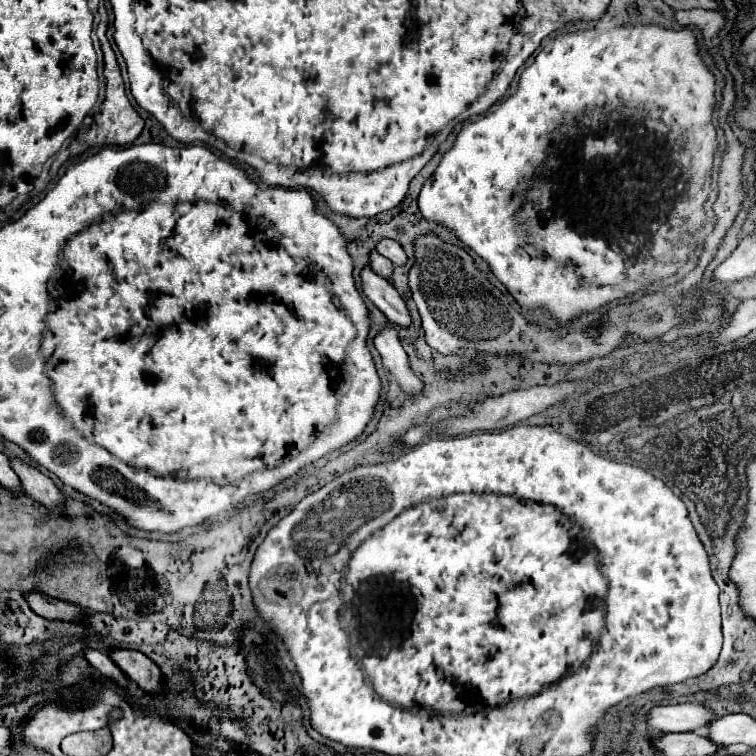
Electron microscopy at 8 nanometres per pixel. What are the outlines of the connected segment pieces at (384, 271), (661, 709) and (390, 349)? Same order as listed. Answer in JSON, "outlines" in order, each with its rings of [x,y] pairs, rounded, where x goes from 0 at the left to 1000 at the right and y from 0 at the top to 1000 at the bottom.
{"outlines":[[[[492,333],[489,339],[489,354],[492,360],[497,360],[500,365],[505,365],[508,370],[519,373],[519,360],[521,360],[521,349],[516,349],[508,339],[503,339],[500,333]]],[[[921,929],[894,931],[894,934],[870,934],[860,939],[857,958],[870,968],[923,968],[937,971],[937,958],[947,944]]],[[[513,429],[497,447],[495,447],[495,458],[500,460],[503,471],[505,471],[505,481],[511,484],[511,489],[521,497],[521,503],[526,505],[526,511],[532,513],[534,521],[548,524],[556,521],[561,508],[550,500],[550,495],[542,487],[540,479],[540,468],[534,466],[524,437],[519,434],[519,429]]]]}

